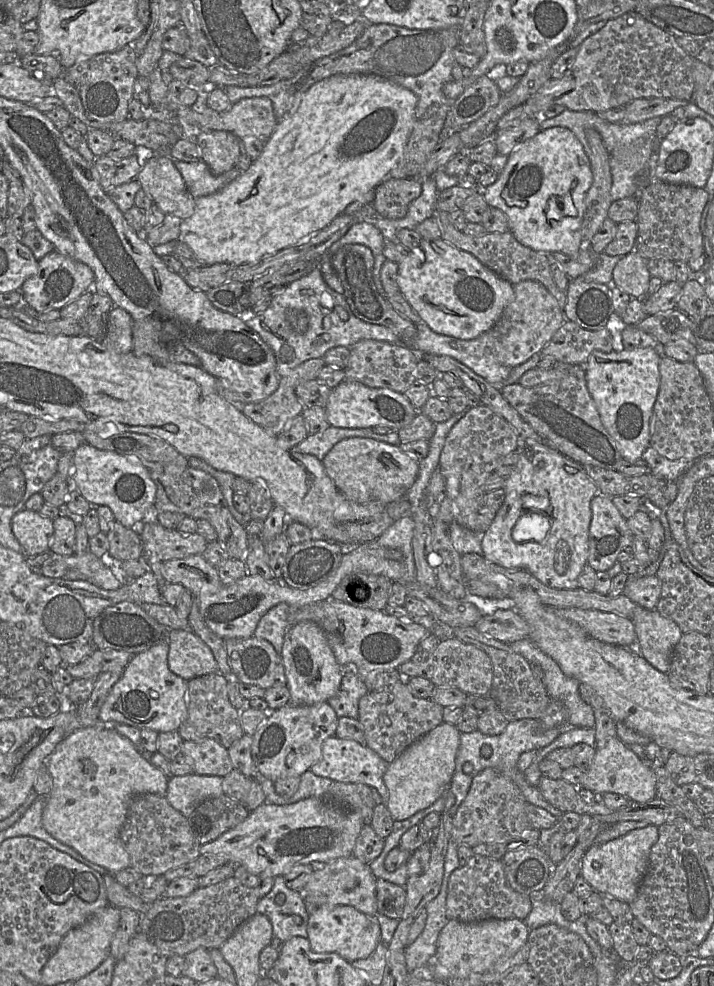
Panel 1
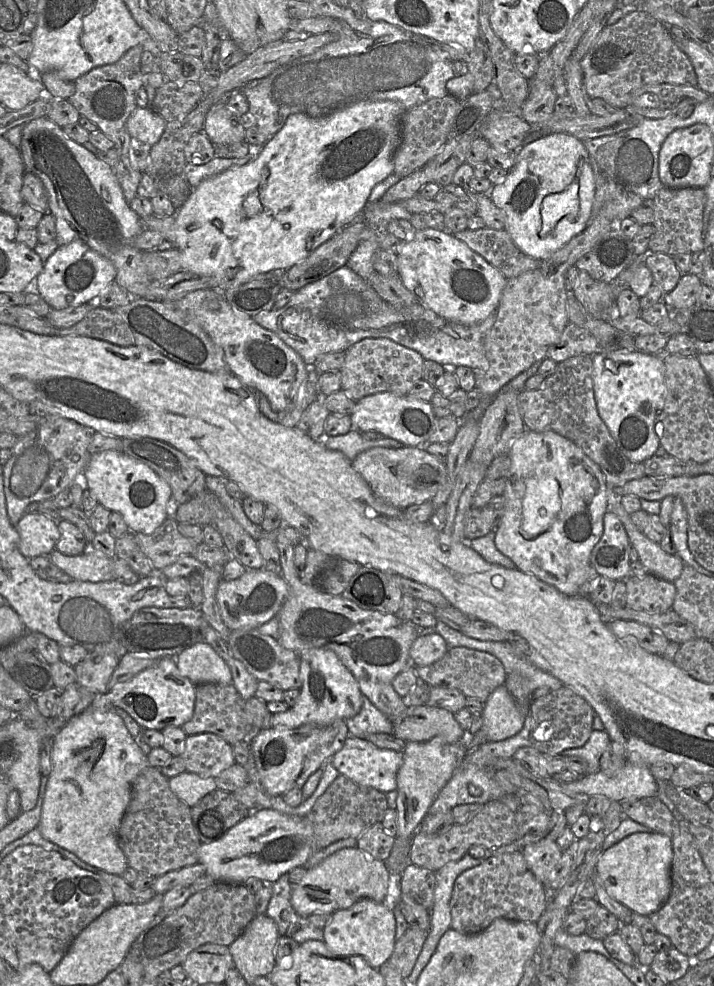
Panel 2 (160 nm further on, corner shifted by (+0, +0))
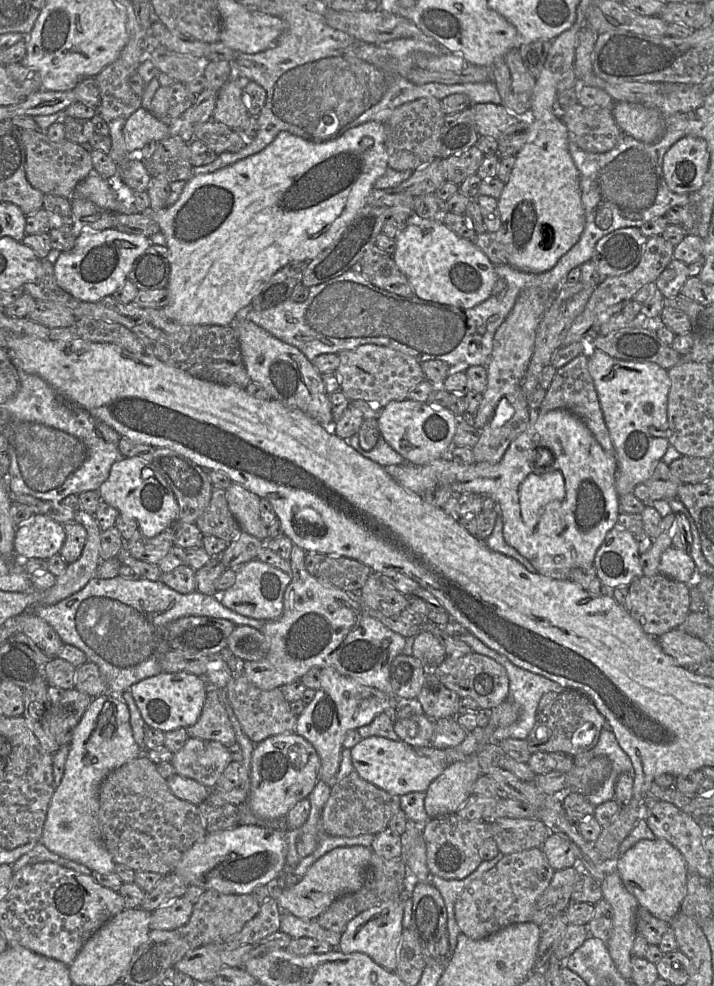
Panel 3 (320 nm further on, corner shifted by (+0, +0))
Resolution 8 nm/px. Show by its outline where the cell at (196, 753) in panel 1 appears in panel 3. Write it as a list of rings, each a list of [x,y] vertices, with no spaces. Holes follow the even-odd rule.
[[[188,738],[184,746],[173,754],[171,764],[175,774],[213,790],[231,762],[225,745],[217,741]]]

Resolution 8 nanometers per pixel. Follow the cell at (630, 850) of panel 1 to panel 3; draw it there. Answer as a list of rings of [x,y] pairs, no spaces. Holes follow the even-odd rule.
[[[643,839],[615,860],[626,889],[655,917],[669,921],[679,913],[687,892],[688,867],[680,851],[663,839]]]

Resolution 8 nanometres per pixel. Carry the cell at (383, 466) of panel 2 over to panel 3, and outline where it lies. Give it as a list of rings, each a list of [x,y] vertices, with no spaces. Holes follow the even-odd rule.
[[[555,409],[545,413],[532,412],[531,424],[516,437],[506,450],[502,460],[495,464],[486,462],[462,464],[445,455],[425,465],[403,463],[384,467],[386,472],[402,487],[418,494],[424,494],[430,488],[445,486],[455,493],[475,493],[490,496],[502,510],[504,540],[525,557],[544,576],[557,580],[570,578],[573,569],[593,565],[595,554],[603,543],[607,533],[617,524],[620,509],[620,497],[616,490],[616,455],[608,454],[585,423],[574,414]],[[539,449],[547,449],[552,454],[554,469],[561,471],[565,480],[565,498],[553,500],[543,509],[535,528],[528,528],[523,522],[519,501],[519,487],[531,473],[543,473],[551,470],[549,466],[536,466]]]

